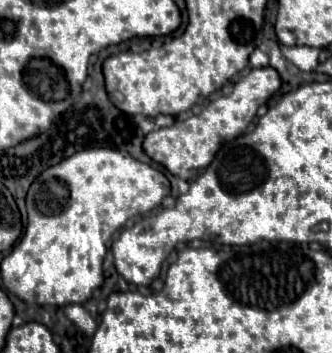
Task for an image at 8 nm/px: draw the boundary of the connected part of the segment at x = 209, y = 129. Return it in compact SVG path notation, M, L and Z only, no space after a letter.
M271 66L251 68L249 74L245 74L235 84L235 88L229 96L219 96L201 114L181 120L175 126L161 128L157 132L147 134L145 142L143 142L143 150L151 160L155 160L157 164L163 164L173 176L179 176L183 180L193 180L203 168L209 166L211 158L215 156L215 152L219 150L219 146L223 142L237 138L247 130L247 126L257 116L259 106L267 104L267 100L279 88L281 88L281 78L275 68L271 68Z

